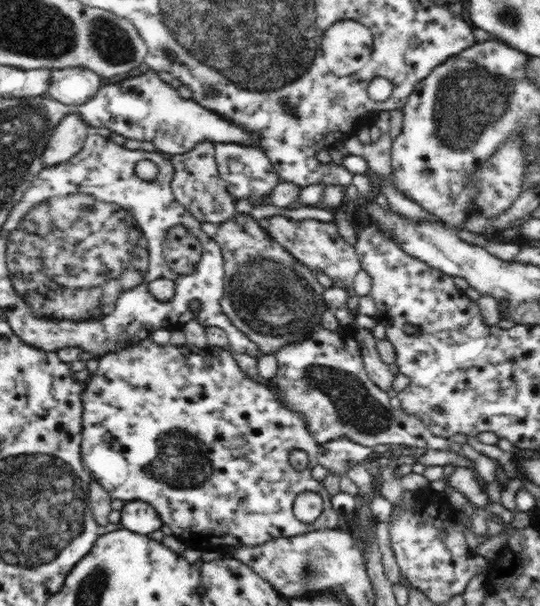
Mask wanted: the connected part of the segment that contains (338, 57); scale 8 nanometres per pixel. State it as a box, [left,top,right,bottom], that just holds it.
[320,20,373,76]

